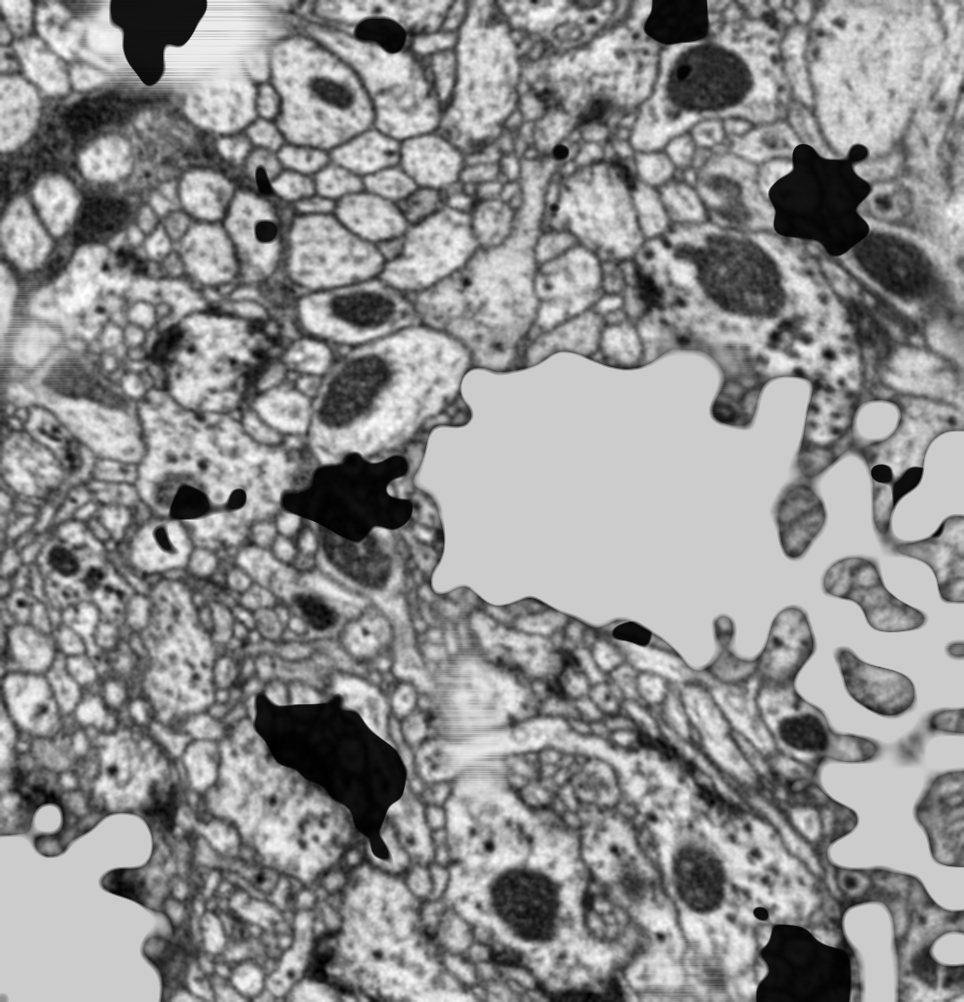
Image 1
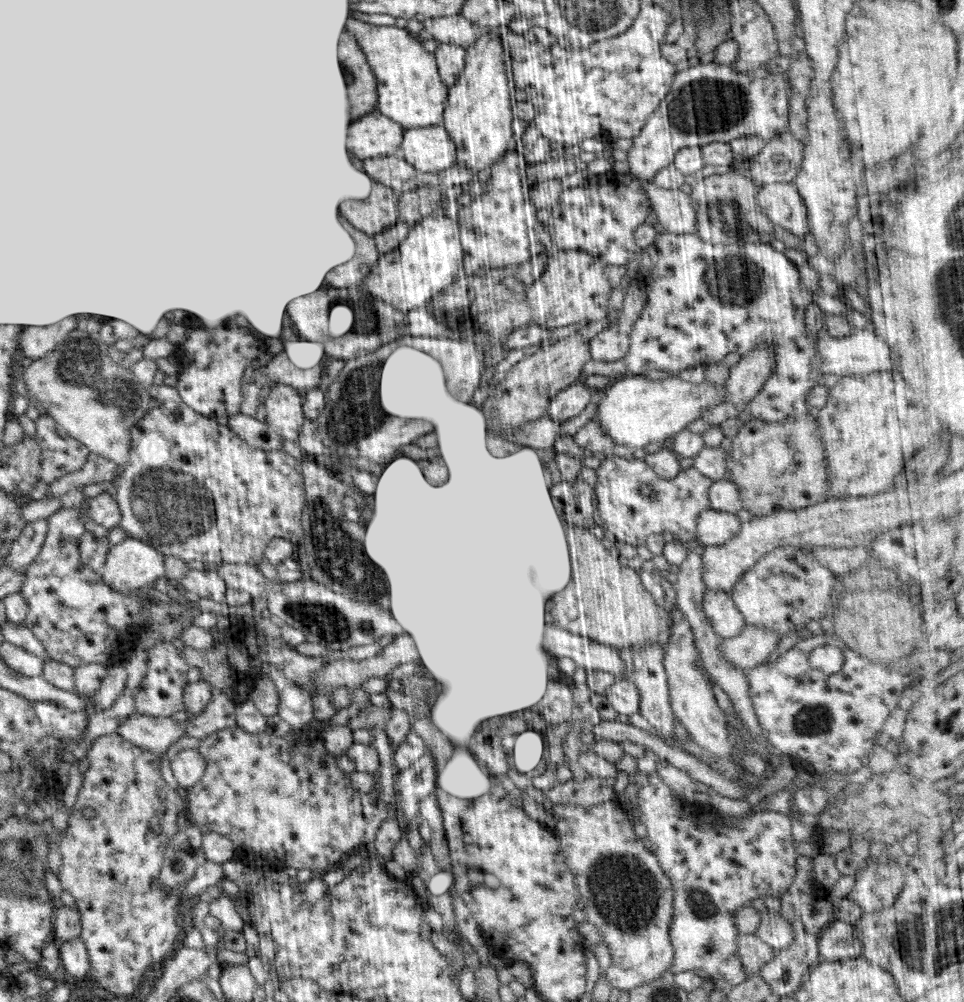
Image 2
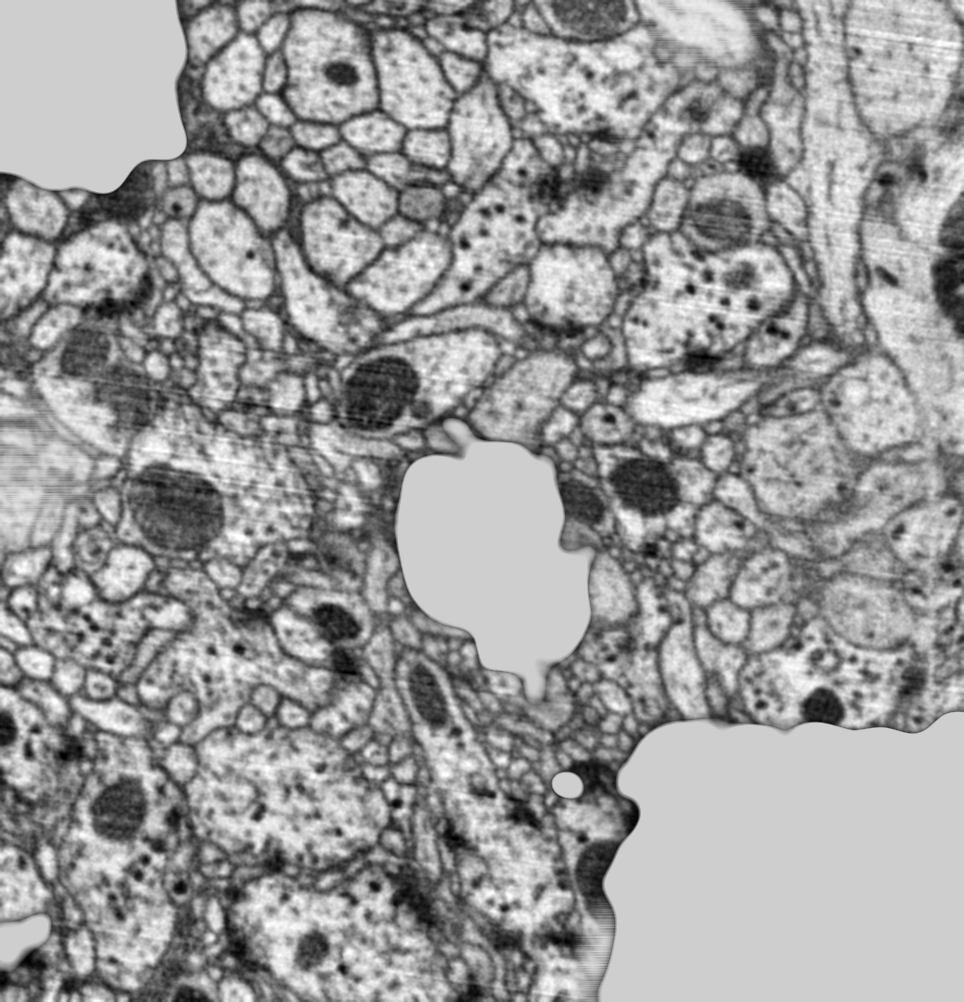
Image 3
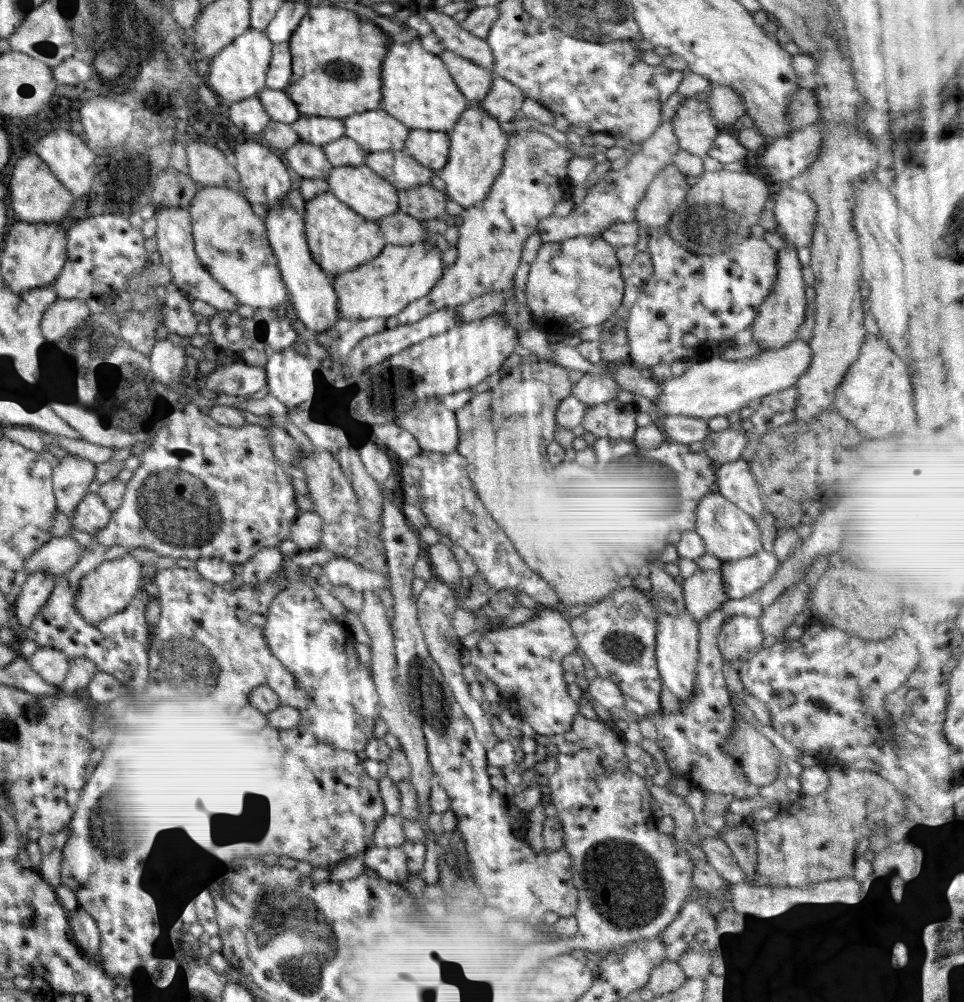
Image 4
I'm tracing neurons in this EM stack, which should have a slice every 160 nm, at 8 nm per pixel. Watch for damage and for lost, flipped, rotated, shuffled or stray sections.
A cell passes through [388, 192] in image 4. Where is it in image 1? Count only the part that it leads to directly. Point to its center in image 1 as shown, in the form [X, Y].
[373, 217]

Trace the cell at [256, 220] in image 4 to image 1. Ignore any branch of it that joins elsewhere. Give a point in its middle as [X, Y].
[207, 250]

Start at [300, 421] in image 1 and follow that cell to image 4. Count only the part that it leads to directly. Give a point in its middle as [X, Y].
[291, 378]

